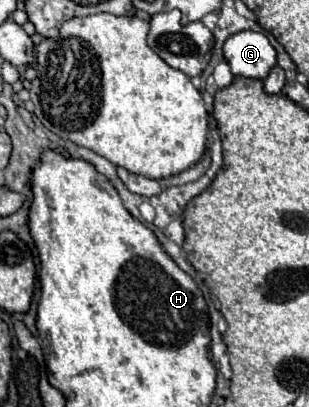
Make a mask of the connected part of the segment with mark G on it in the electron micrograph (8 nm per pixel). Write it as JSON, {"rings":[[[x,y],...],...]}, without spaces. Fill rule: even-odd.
{"rings":[[[238,32],[224,44],[224,56],[236,76],[264,80],[276,64],[276,50],[262,32]]]}

